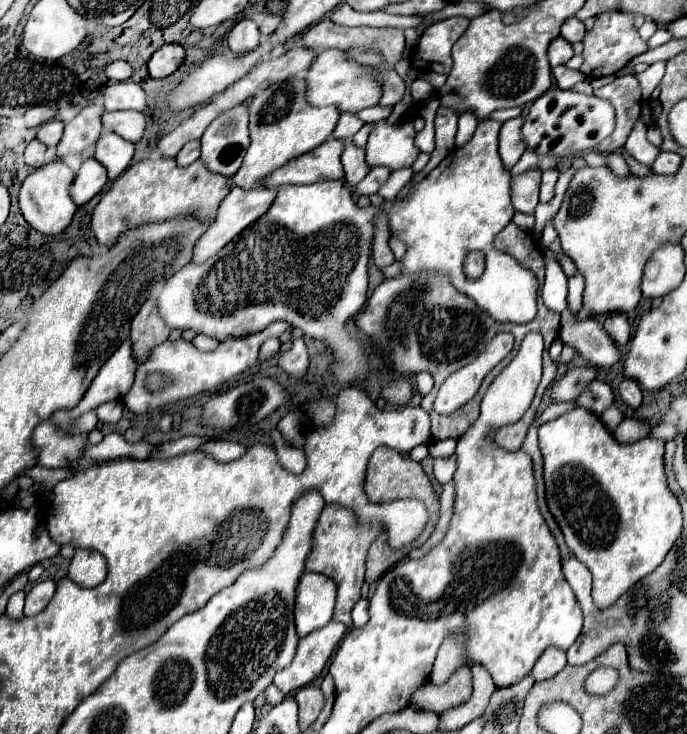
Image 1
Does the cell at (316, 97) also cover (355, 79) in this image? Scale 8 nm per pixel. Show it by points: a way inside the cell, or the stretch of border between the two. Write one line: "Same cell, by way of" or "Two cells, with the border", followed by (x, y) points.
Same cell, by way of (330, 92)

